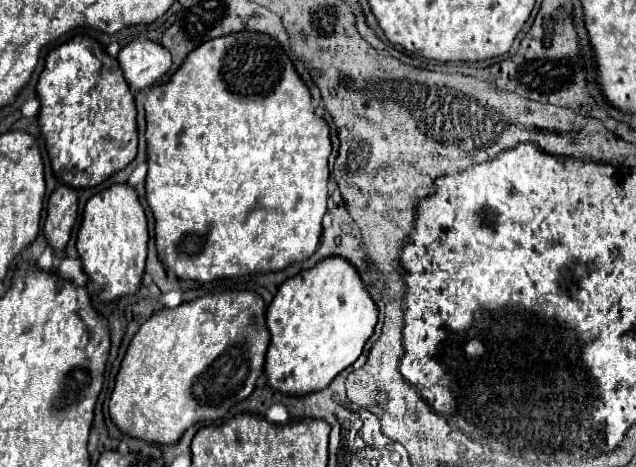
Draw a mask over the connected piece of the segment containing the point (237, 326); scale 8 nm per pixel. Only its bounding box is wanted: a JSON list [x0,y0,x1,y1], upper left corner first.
[109,291,267,445]

